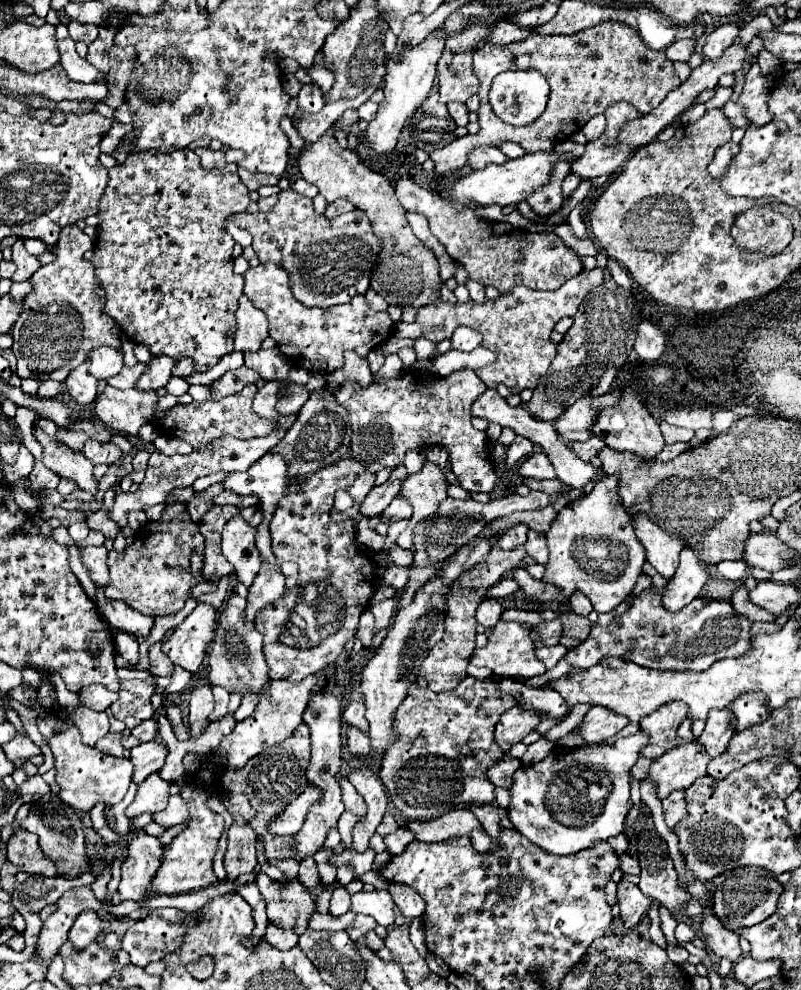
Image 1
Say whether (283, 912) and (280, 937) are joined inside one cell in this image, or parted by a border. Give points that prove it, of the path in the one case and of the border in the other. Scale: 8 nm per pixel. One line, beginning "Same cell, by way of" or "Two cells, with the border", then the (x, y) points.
Two cells, with the border (270, 921), (279, 928), (293, 929), (298, 935)

